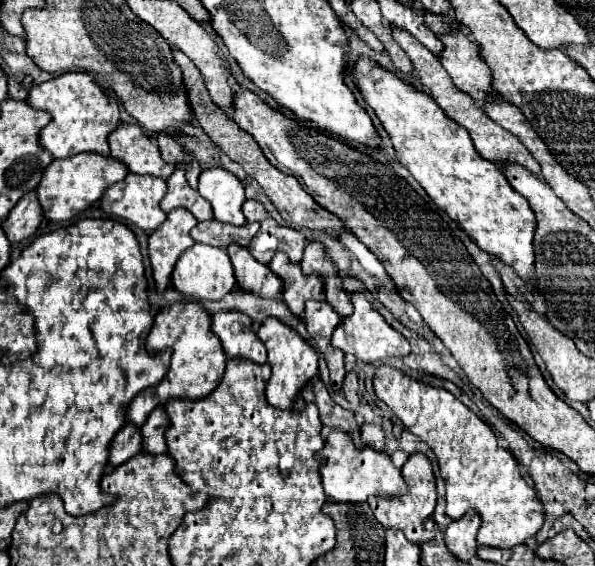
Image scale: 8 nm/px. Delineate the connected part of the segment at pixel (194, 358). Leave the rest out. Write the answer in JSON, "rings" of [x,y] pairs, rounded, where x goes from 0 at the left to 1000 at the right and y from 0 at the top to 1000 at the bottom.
{"rings":[[[281,535],[261,557],[261,574],[247,595],[247,617],[261,620],[281,613],[291,617],[284,652],[267,680],[244,687],[220,708],[217,747],[240,751],[261,716],[274,716],[284,705],[341,705],[375,670],[382,627],[375,627],[375,613],[368,613],[368,595],[355,585],[355,557],[338,535]]]}

